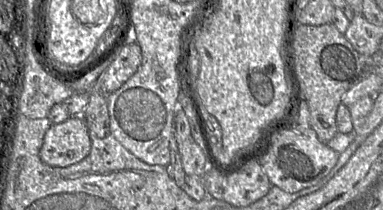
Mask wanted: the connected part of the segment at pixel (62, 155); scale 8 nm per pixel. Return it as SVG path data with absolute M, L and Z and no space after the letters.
M69 116L65 121L53 123L46 131L40 149L40 159L51 167L68 167L82 161L90 152L89 127L82 116Z

